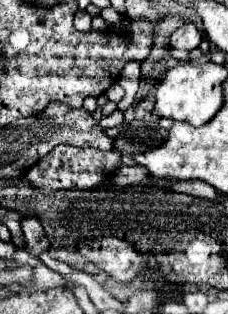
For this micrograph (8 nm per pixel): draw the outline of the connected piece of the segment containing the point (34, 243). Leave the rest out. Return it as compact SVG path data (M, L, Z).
M31 216L23 218L21 226L23 226L23 234L25 234L27 248L29 248L33 254L39 254L39 252L43 252L43 250L49 248L49 238L45 236L45 230L43 230L41 220L39 220L37 216L35 216L35 218L31 218Z

